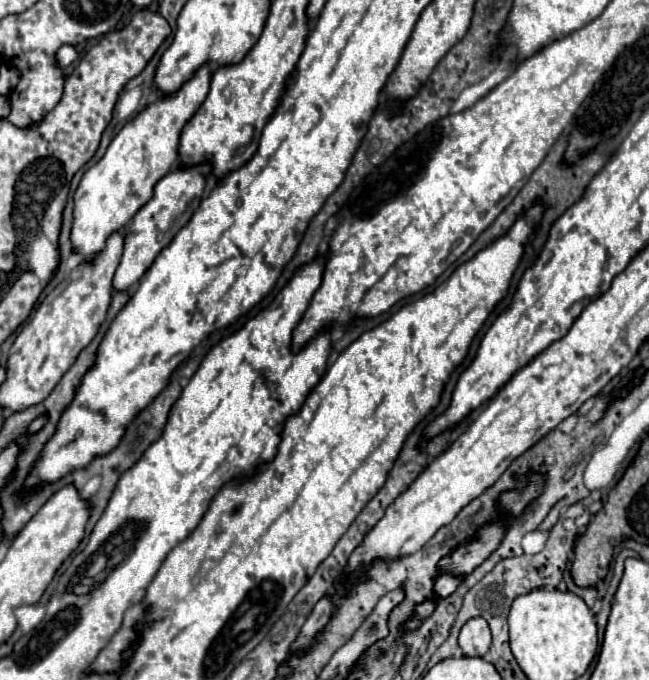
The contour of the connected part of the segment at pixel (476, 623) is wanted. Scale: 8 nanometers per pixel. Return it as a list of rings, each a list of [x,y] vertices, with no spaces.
[[[470,618],[458,636],[458,644],[466,656],[484,656],[492,644],[490,628],[484,618]]]

